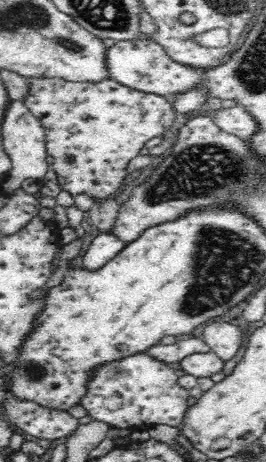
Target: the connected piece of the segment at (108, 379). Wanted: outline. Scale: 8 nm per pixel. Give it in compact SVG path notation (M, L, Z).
M136 352L121 357L120 360L110 360L104 364L98 364L89 370L88 382L85 382L84 396L79 404L88 410L88 416L93 420L104 422L110 427L119 429L147 428L155 424L168 424L168 426L180 427L186 419L189 409L189 393L178 385L179 373L171 364L160 360L151 353Z

